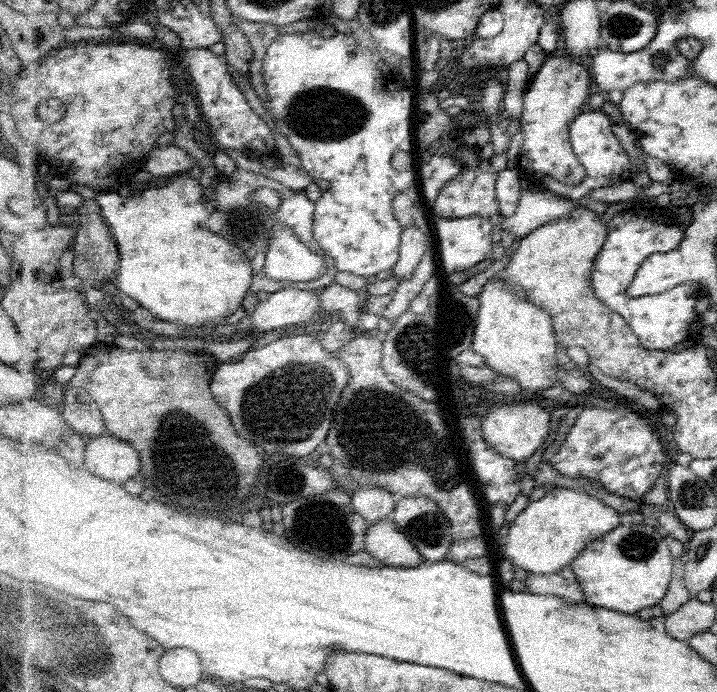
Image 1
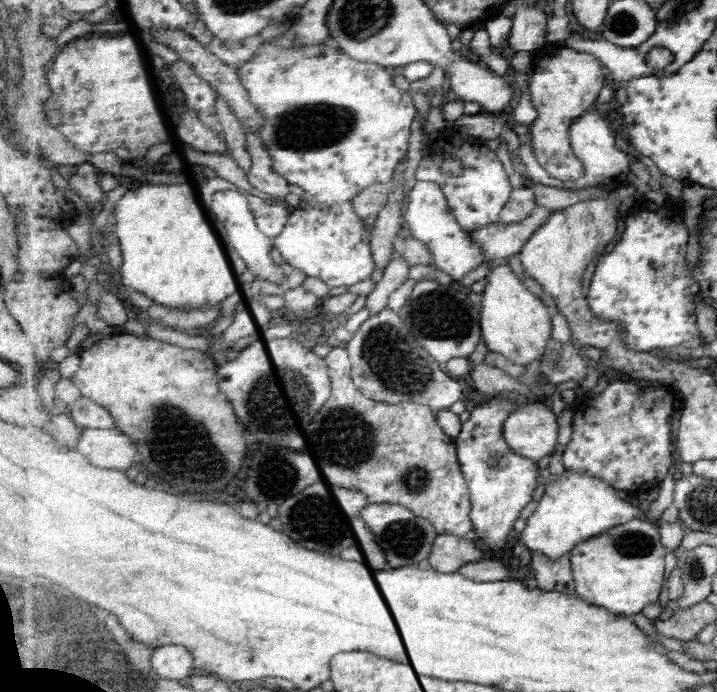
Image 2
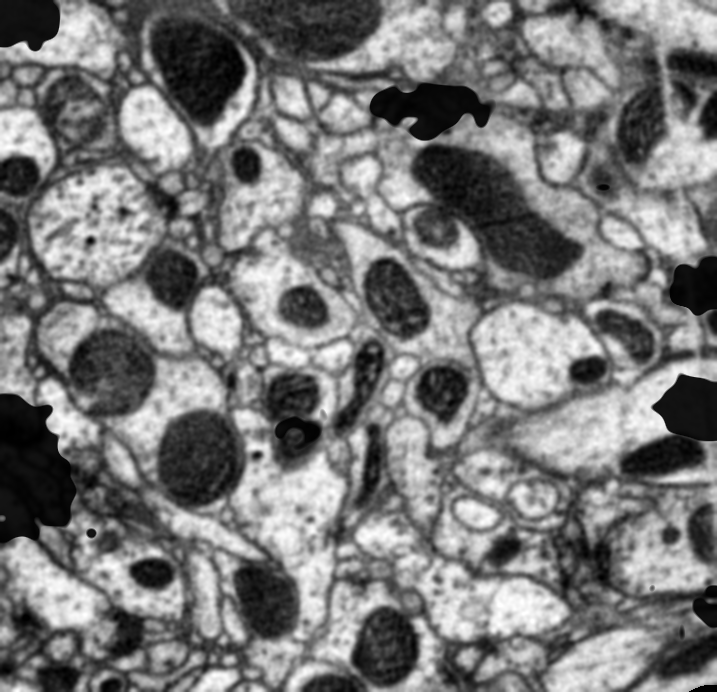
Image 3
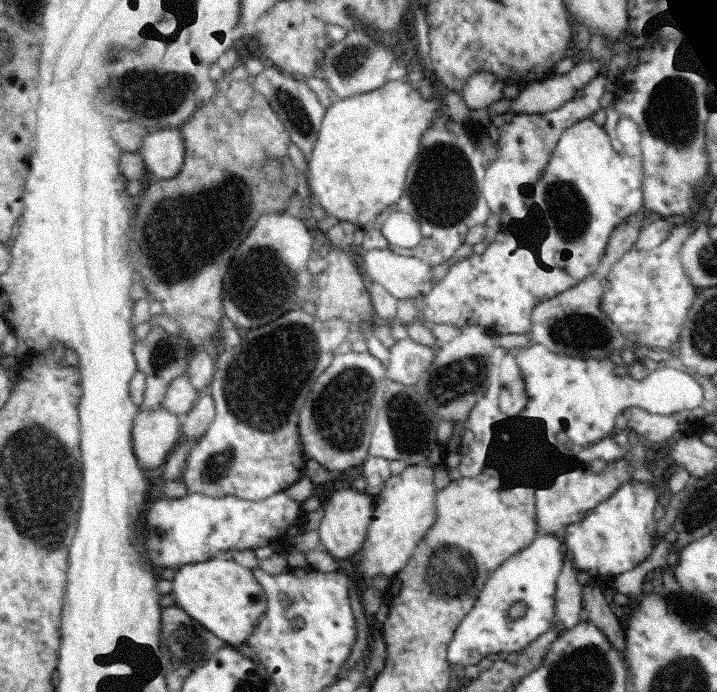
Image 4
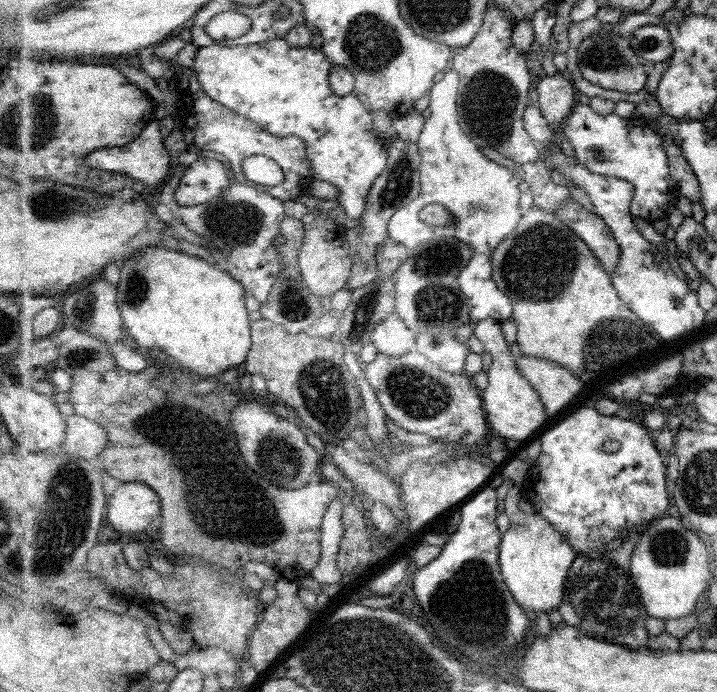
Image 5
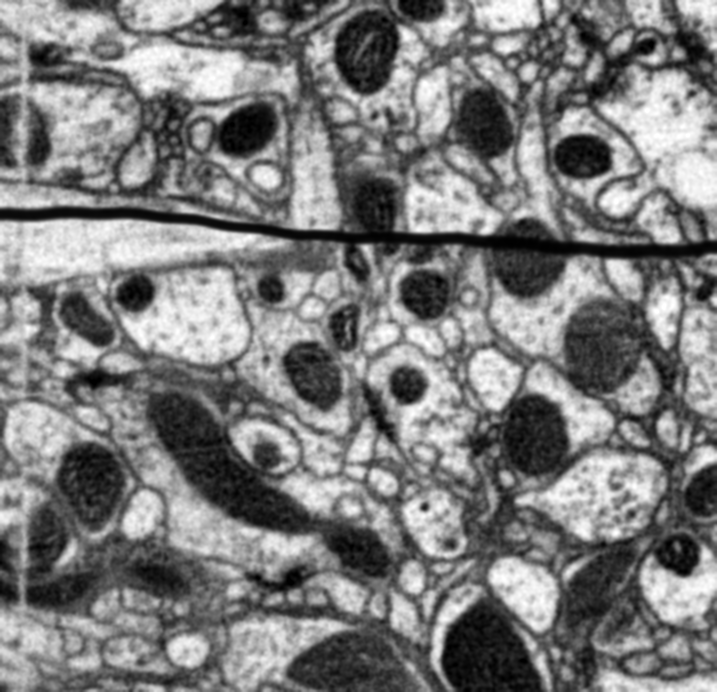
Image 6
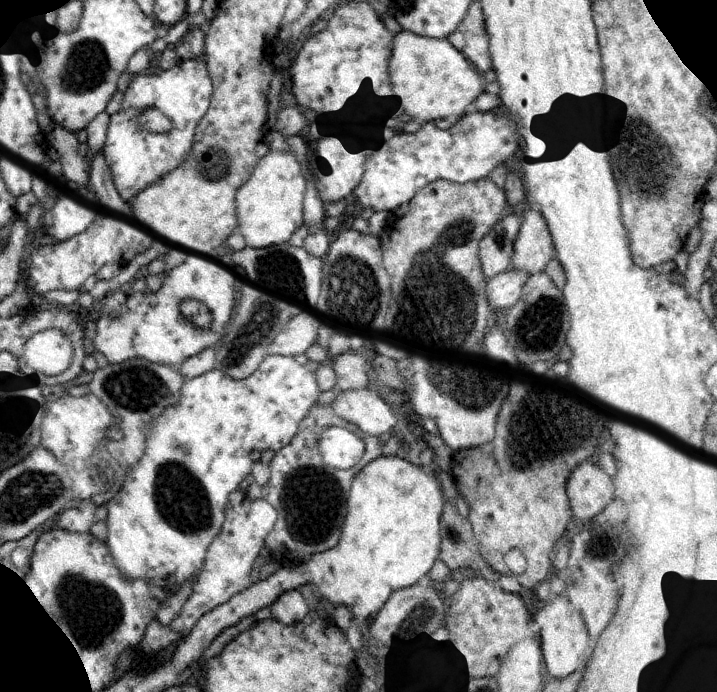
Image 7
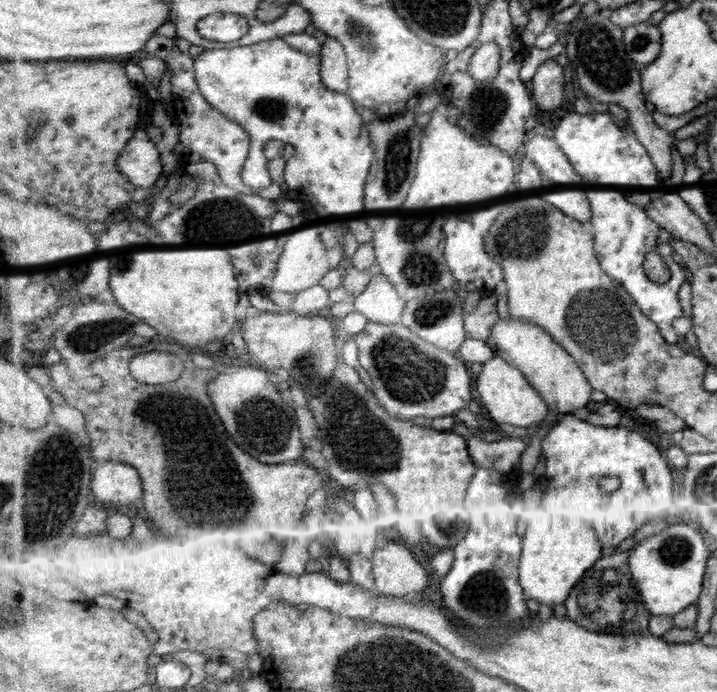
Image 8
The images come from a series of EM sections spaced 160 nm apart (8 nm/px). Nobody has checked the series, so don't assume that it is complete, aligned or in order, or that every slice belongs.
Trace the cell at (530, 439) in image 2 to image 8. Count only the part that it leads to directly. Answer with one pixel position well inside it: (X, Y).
(504, 390)

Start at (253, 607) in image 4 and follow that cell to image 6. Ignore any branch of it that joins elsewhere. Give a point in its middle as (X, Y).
(529, 590)

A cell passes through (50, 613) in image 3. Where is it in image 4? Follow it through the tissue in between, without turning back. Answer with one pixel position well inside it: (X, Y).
(581, 686)

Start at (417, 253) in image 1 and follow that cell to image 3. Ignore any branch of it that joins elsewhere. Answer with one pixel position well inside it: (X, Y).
(333, 356)

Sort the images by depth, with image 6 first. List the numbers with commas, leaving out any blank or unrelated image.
6, 3, 5, 8, 4, 7, 1, 2

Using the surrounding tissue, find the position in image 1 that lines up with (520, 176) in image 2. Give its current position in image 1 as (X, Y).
(515, 176)

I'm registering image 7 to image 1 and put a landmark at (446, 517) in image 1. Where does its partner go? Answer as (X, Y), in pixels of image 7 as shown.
(480, 221)

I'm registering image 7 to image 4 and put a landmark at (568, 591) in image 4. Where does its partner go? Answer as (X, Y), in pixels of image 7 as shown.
(100, 159)

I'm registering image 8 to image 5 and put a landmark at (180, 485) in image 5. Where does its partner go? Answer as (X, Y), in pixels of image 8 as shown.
(168, 470)

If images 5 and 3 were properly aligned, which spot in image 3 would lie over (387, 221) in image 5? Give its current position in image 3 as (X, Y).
(352, 481)

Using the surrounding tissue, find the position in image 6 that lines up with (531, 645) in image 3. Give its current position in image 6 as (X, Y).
(222, 34)

